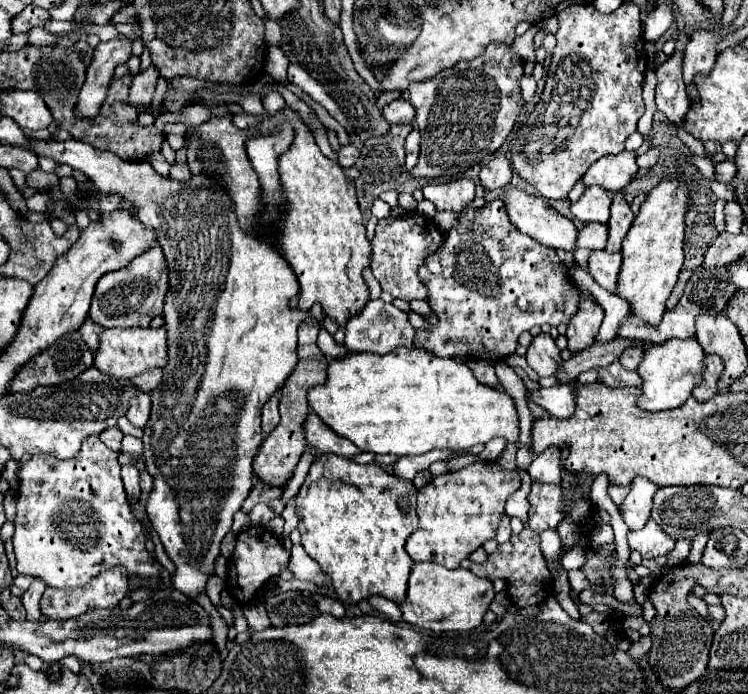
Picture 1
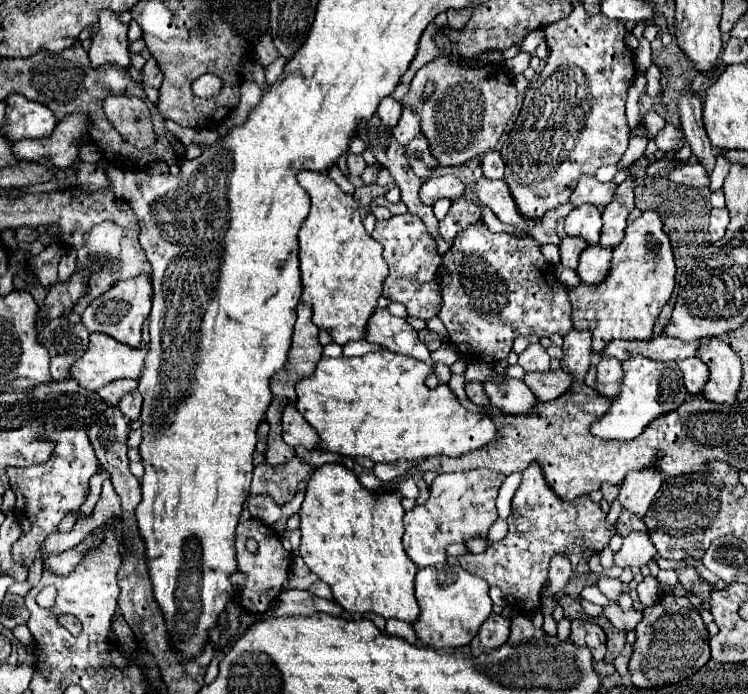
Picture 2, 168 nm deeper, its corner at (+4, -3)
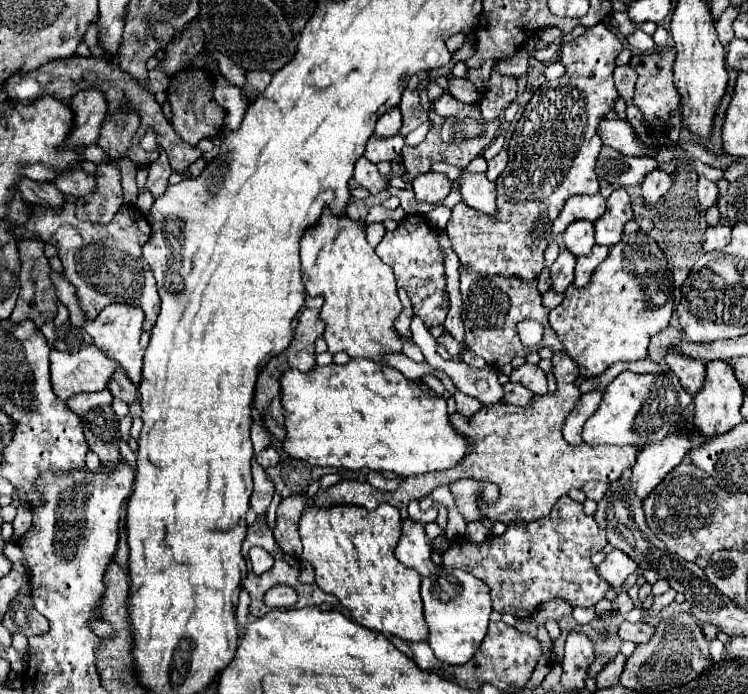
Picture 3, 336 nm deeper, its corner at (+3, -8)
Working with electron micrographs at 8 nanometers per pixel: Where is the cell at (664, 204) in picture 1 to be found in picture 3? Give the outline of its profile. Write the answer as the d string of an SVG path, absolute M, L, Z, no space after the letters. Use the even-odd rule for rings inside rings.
M623 236L609 256L601 262L599 270L591 276L585 288L575 288L573 284L565 290L565 300L551 310L549 324L565 344L565 352L579 364L581 376L599 376L615 362L631 362L647 358L647 346L651 336L669 326L673 312L673 274L667 266L657 242L649 236L639 236L631 242L631 236Z

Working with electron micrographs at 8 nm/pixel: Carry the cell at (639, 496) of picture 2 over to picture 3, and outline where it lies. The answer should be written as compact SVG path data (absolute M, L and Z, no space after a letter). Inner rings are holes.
M671 432L661 442L645 446L645 450L639 452L631 474L631 486L637 498L645 500L651 494L653 486L659 486L665 474L677 468L685 452L689 452L691 448L691 440L681 432Z

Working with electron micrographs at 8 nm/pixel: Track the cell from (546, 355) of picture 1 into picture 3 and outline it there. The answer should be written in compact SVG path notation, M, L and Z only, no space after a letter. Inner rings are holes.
M523 364L523 366L515 368L509 374L509 380L511 382L521 382L529 390L533 390L533 394L545 394L547 392L545 372L537 364Z

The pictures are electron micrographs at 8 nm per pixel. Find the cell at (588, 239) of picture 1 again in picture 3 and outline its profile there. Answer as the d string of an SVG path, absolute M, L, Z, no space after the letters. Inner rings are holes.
M561 250L559 258L551 266L551 278L553 288L557 292L565 292L569 284L573 284L573 270L575 270L575 258L569 254L569 250Z

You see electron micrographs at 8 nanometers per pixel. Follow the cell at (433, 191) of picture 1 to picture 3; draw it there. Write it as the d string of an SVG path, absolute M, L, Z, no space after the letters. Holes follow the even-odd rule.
M427 172L413 178L413 192L417 200L427 204L437 204L451 192L451 182L445 178L445 174Z

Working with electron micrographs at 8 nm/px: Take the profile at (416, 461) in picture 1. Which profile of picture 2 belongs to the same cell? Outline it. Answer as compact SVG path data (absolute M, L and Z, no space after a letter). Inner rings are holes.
M392 463L392 465L374 465L374 475L382 481L382 483L388 483L392 479L396 479L400 475L400 469Z

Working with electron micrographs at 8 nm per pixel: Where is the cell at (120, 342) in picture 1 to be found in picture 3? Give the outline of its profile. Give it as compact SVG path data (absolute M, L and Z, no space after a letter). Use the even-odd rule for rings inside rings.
M95 344L85 346L77 354L51 352L51 384L61 400L69 400L79 392L105 390L117 370L121 366Z

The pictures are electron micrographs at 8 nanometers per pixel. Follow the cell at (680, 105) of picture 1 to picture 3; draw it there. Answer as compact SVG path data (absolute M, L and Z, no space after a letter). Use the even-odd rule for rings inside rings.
M617 188L607 198L607 212L595 222L595 242L615 246L623 236L623 226L633 218L630 197L624 188Z

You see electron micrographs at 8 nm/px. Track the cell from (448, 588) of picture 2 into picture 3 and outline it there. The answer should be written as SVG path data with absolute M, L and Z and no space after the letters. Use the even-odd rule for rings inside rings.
M441 568L439 574L421 580L421 598L423 598L425 622L429 626L427 642L435 652L435 656L451 666L469 662L487 634L491 598L485 582L479 582L465 570Z

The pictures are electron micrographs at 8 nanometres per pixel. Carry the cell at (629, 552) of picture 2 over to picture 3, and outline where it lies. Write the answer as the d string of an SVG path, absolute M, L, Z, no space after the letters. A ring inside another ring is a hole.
M613 550L611 554L607 554L607 558L599 564L597 570L615 588L615 586L621 586L629 574L637 572L637 564L625 552Z

